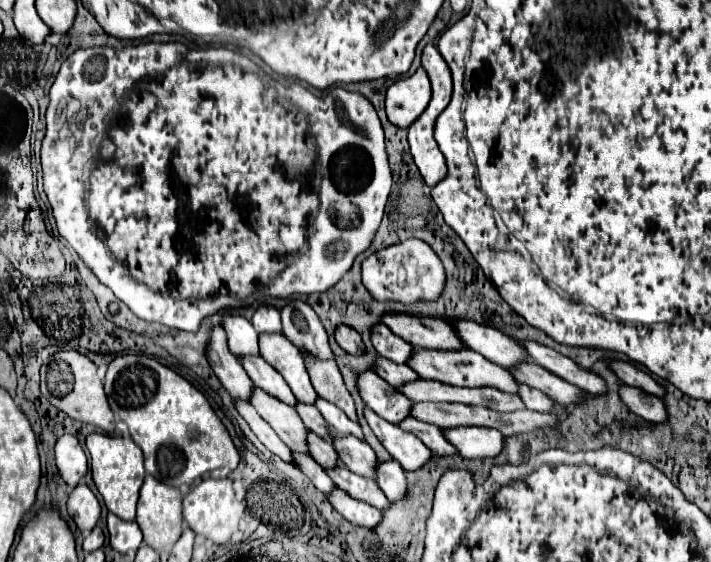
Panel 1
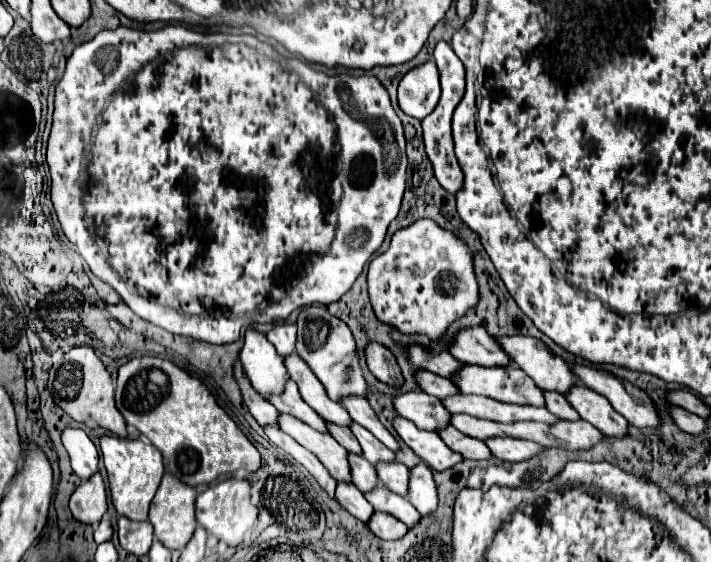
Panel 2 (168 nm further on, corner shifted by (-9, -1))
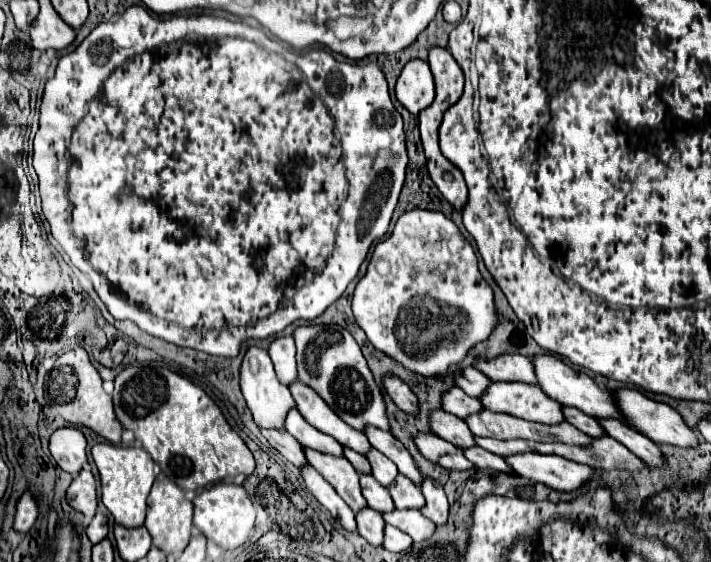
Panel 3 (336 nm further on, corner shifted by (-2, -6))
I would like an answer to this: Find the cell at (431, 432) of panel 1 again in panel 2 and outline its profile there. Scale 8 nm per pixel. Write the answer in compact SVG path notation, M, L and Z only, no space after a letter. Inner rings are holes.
M452 425L448 429L440 429L440 437L444 437L444 443L448 443L450 449L462 453L464 459L492 459L492 451L484 441L472 439Z

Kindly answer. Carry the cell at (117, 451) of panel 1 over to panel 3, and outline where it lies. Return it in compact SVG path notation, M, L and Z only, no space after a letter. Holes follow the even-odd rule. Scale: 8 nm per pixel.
M95 444L93 460L101 474L101 500L113 514L115 522L125 528L141 526L147 510L147 496L155 480L155 462L141 446L115 446L115 444Z

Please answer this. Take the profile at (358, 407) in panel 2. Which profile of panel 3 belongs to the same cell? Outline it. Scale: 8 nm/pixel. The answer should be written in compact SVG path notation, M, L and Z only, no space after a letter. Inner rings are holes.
M365 426L363 432L365 432L369 444L373 448L377 448L379 452L383 452L389 460L393 460L403 476L407 476L415 484L421 484L423 476L419 474L419 470L417 470L411 454L407 452L407 448L397 438L393 438L391 432L381 430L381 428L375 428L375 426Z

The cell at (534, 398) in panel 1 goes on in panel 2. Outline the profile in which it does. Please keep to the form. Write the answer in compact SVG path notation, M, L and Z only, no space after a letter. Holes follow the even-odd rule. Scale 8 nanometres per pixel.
M546 391L546 409L556 413L560 419L566 419L566 421L578 421L580 419L578 411L560 393L548 393Z

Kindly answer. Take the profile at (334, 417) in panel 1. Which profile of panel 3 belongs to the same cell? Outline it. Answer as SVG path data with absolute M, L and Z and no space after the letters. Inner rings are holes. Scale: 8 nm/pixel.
M369 450L367 460L371 464L371 474L375 476L375 480L383 486L389 486L395 476L397 476L397 466L393 466L393 462L389 462L389 458L385 458L385 454L381 454L379 450Z

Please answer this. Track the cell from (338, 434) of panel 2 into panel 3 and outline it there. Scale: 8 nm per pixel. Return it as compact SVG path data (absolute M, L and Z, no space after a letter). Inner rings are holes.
M343 448L343 454L355 466L357 472L363 472L363 474L371 472L371 466L369 466L369 462L367 462L367 458L363 454L357 454L355 450L349 450L349 448Z

